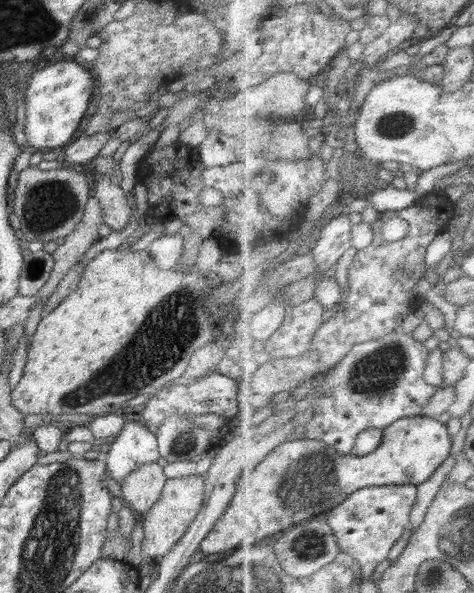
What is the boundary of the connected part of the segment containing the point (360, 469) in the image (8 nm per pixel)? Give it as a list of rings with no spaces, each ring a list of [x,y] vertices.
[[[426,415],[406,417],[386,428],[385,433],[386,436],[380,448],[368,456],[341,454],[324,441],[306,439],[300,435],[286,441],[272,454],[269,454],[268,458],[259,464],[252,474],[246,472],[244,476],[241,476],[244,480],[244,488],[236,488],[236,496],[230,502],[226,514],[216,521],[214,528],[201,542],[199,550],[206,554],[216,554],[216,552],[226,552],[226,550],[232,550],[232,548],[244,546],[244,544],[252,546],[254,540],[260,542],[260,540],[274,536],[278,532],[292,530],[298,524],[308,520],[326,516],[355,492],[366,487],[396,484],[420,486],[420,484],[428,482],[442,468],[442,464],[453,455],[455,437],[450,434],[447,423],[444,424],[434,417]]]

